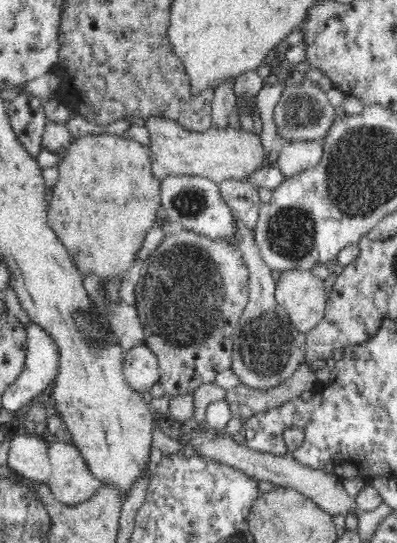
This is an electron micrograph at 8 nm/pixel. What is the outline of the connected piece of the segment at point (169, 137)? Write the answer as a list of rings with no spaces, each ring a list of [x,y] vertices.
[[[149,118],[145,119],[145,128],[149,133],[149,150],[151,151],[152,172],[159,182],[166,176],[203,176],[217,184],[226,179],[247,180],[248,176],[267,166],[265,151],[259,135],[243,129],[235,130],[227,126],[217,129],[214,126],[205,131],[187,131],[173,120]]]

